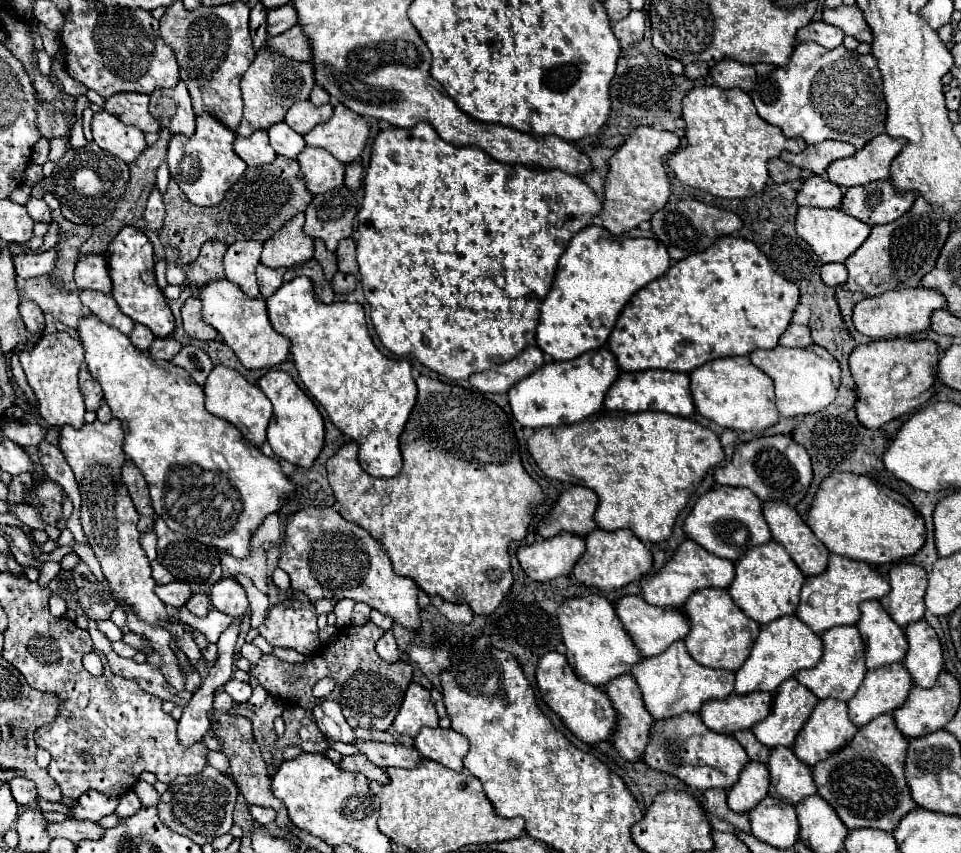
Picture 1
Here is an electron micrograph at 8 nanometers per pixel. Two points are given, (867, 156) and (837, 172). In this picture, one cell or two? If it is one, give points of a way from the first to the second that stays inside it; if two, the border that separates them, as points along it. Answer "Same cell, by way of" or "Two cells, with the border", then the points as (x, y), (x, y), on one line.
Same cell, by way of (844, 172)

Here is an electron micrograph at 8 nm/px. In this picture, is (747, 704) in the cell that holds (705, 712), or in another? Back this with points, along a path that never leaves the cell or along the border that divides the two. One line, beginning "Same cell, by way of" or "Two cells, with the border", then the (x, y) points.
Same cell, by way of (728, 709)

